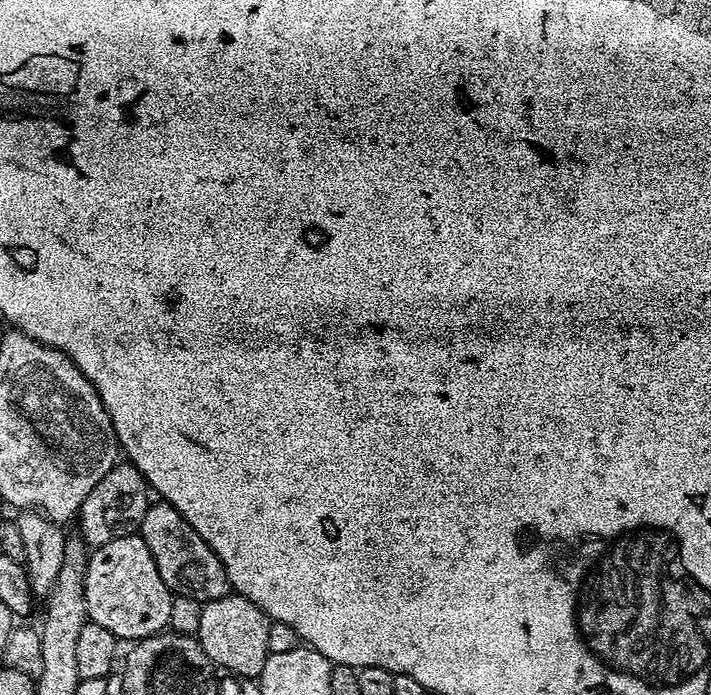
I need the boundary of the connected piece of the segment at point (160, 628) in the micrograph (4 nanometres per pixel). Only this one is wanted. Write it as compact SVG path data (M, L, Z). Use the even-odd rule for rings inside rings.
M138 534L114 538L114 542L106 542L106 546L95 549L88 557L88 566L84 570L84 593L86 594L86 610L91 623L103 626L116 636L117 641L135 642L163 632L170 625L170 606L172 591L162 582L162 574L158 574L158 566L150 554L150 546Z

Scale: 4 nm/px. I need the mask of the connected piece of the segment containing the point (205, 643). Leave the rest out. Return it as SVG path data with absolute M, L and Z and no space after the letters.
M229 594L210 601L202 607L202 622L194 634L200 641L202 650L212 659L217 669L225 668L239 678L259 677L262 666L266 666L269 656L266 642L270 635L269 618L254 602L239 594Z

